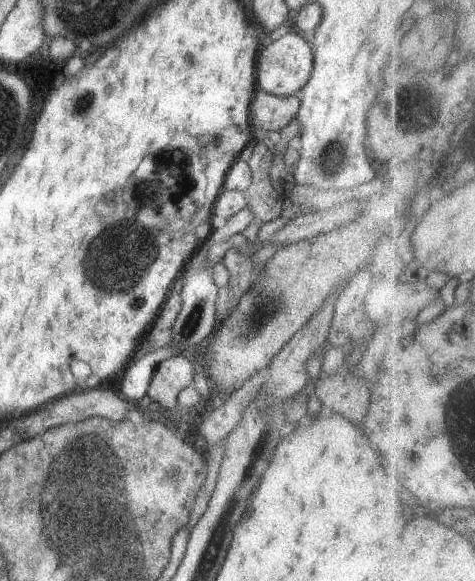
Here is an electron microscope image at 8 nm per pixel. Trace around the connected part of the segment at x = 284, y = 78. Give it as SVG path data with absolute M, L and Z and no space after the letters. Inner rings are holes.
M296 31L288 32L278 40L264 40L255 64L255 85L258 90L280 97L299 96L311 76L313 48Z

